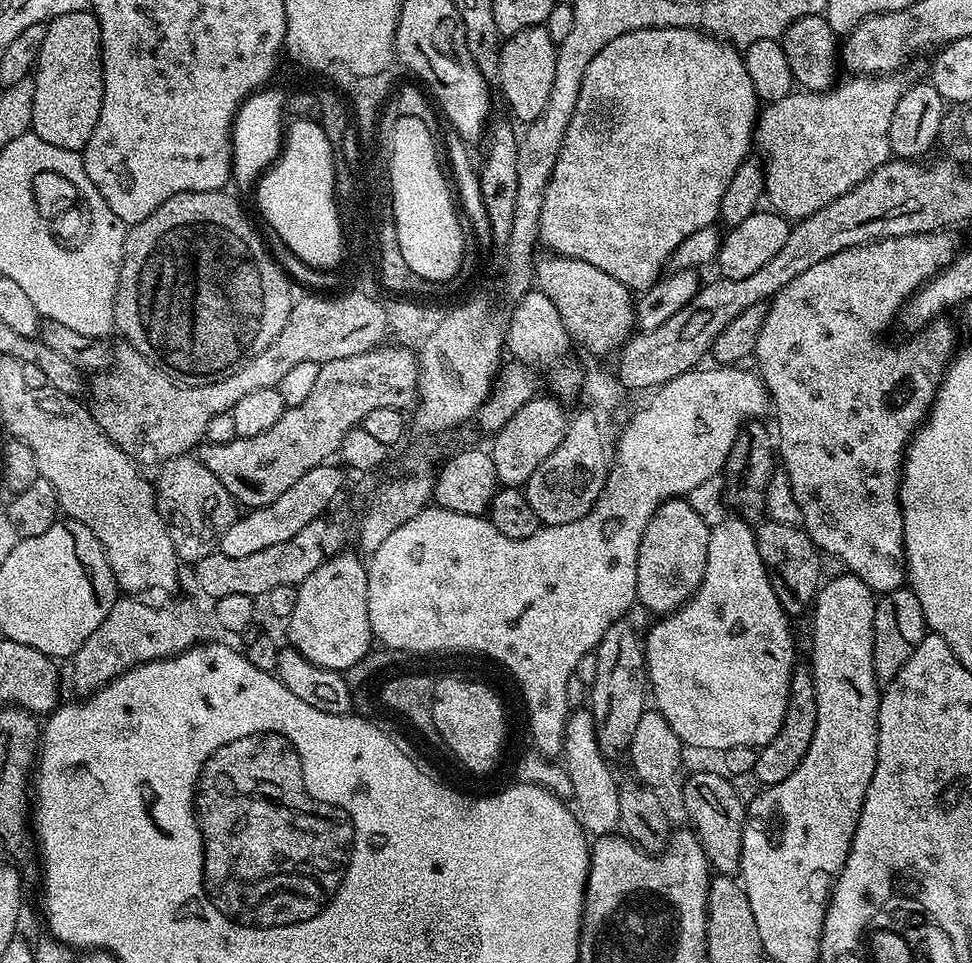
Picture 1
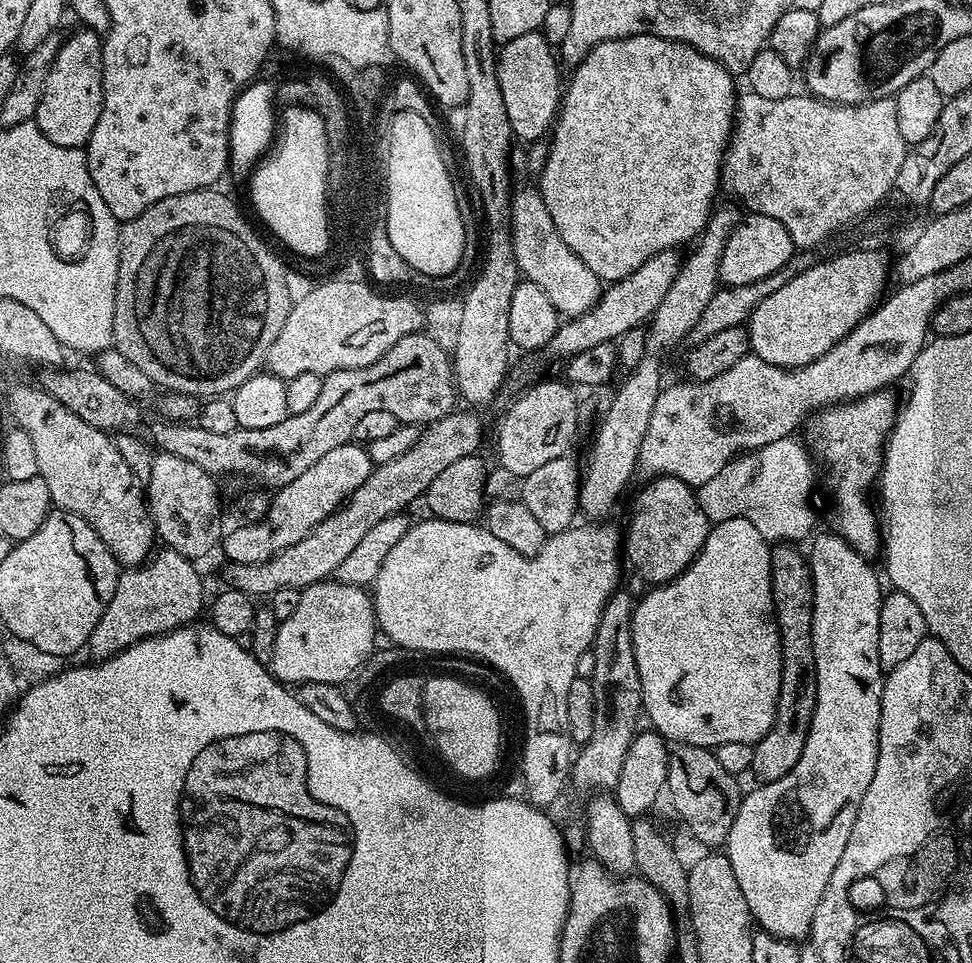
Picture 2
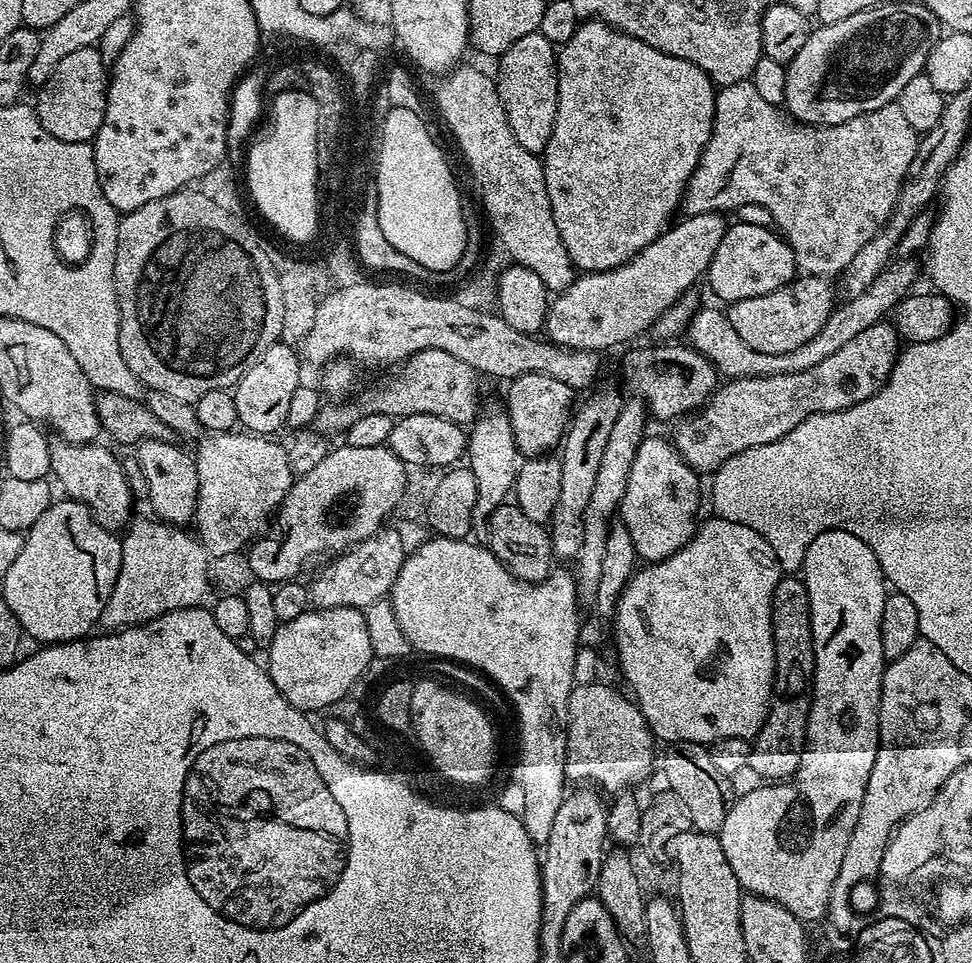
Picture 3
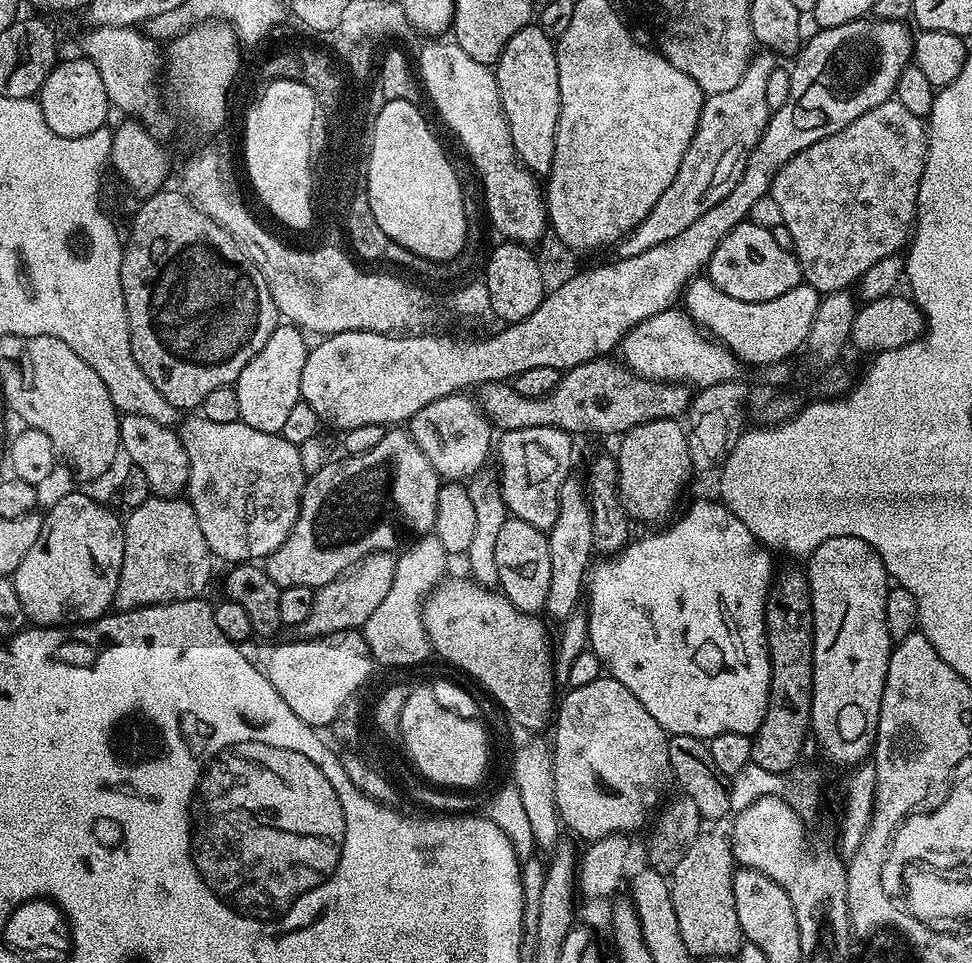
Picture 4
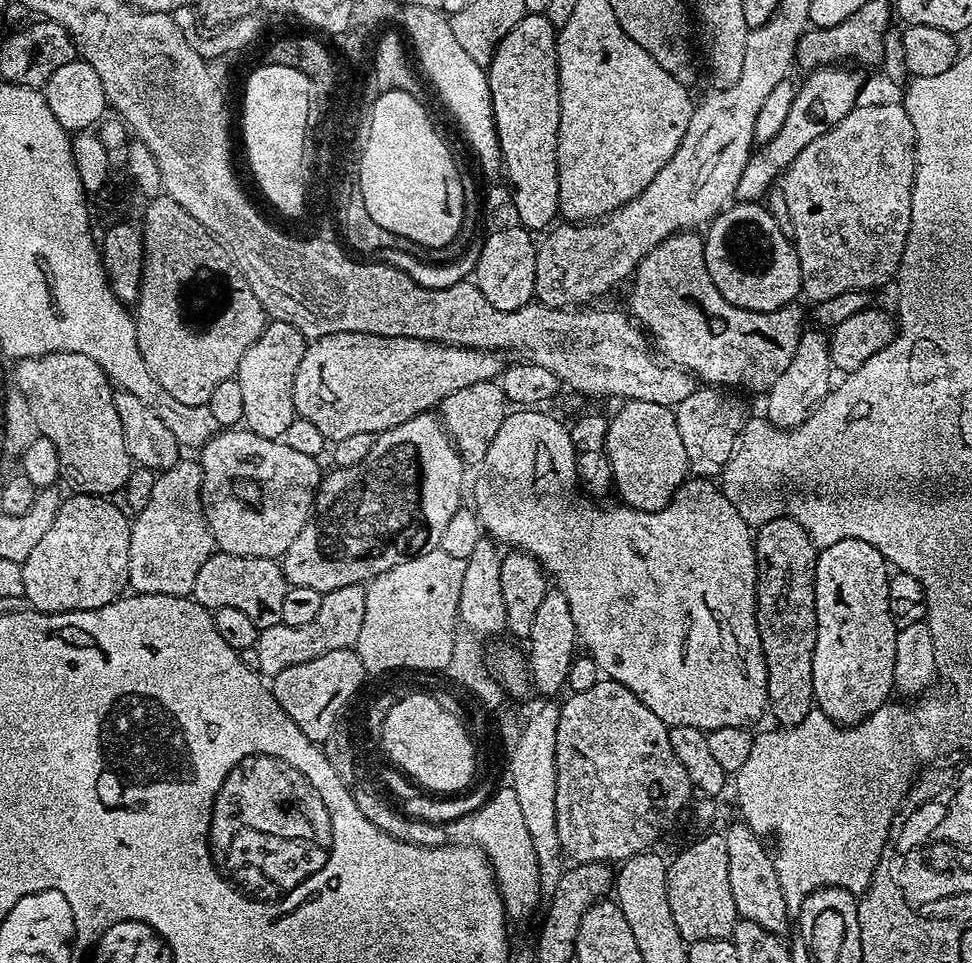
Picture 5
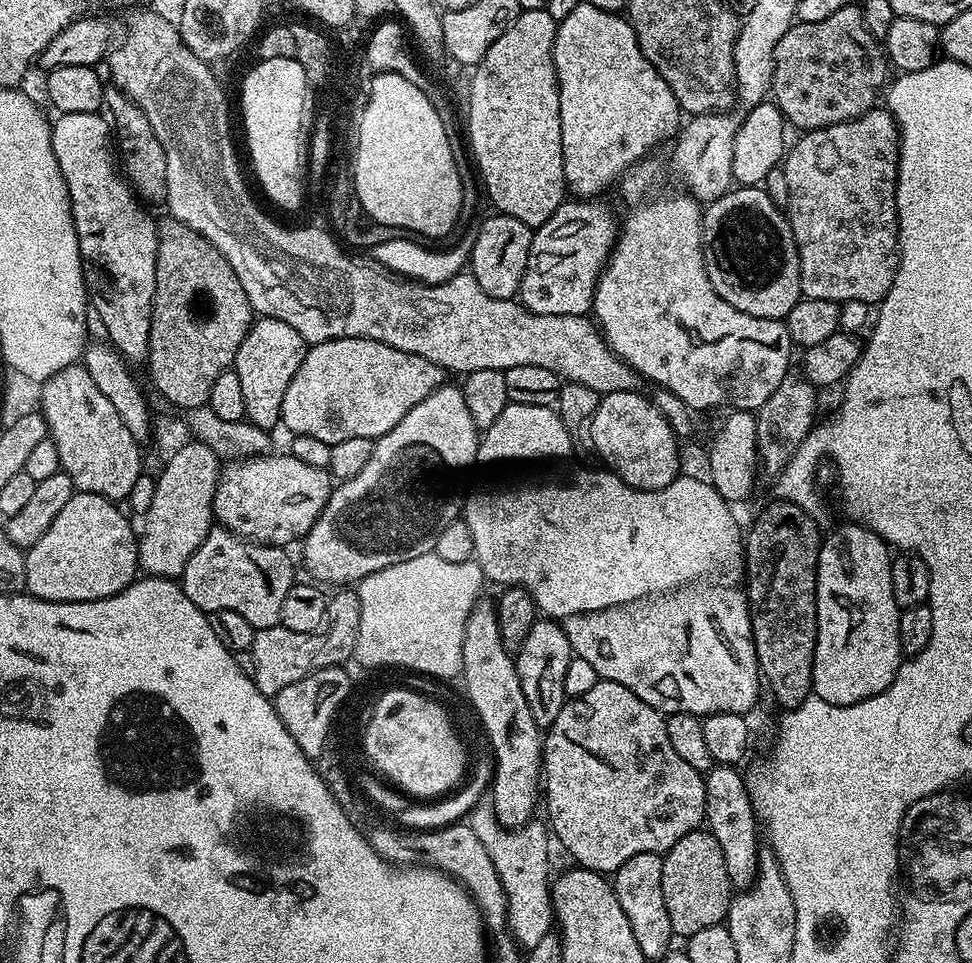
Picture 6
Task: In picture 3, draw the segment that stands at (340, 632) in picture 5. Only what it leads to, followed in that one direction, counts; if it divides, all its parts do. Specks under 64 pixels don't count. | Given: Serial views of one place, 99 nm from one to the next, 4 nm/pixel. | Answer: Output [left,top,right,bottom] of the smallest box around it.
[310,526,406,610]

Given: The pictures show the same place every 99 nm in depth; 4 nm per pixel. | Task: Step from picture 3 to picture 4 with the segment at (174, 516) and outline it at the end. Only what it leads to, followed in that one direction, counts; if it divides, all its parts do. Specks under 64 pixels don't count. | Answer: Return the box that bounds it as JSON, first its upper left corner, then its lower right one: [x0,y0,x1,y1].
[120,414,190,496]

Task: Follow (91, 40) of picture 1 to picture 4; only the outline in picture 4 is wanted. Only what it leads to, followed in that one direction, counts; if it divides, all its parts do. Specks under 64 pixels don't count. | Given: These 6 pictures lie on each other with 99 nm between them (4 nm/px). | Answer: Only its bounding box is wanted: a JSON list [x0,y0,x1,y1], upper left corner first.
[38,58,110,138]

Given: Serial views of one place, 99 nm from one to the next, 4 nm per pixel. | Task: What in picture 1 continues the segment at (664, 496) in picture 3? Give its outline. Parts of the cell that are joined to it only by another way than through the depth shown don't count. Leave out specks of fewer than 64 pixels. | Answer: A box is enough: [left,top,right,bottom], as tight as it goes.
[638,499,709,614]

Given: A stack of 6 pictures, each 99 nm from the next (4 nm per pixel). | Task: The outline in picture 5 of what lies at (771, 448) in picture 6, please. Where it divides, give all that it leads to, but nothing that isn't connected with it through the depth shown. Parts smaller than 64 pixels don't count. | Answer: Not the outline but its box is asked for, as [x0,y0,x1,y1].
[766,330,834,428]

